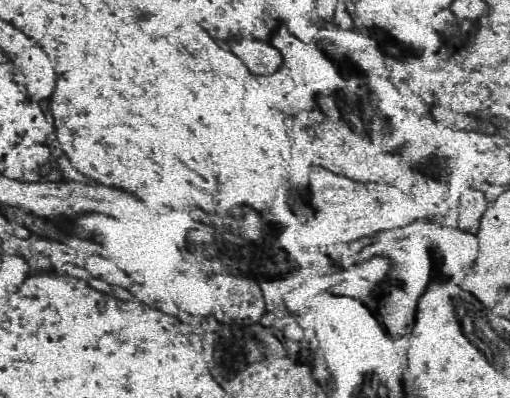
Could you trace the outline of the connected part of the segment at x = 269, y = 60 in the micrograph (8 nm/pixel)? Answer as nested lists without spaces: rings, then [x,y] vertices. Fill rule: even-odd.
[[[231,38],[227,40],[231,52],[247,66],[251,74],[271,74],[281,66],[281,54],[267,42],[257,38]]]

